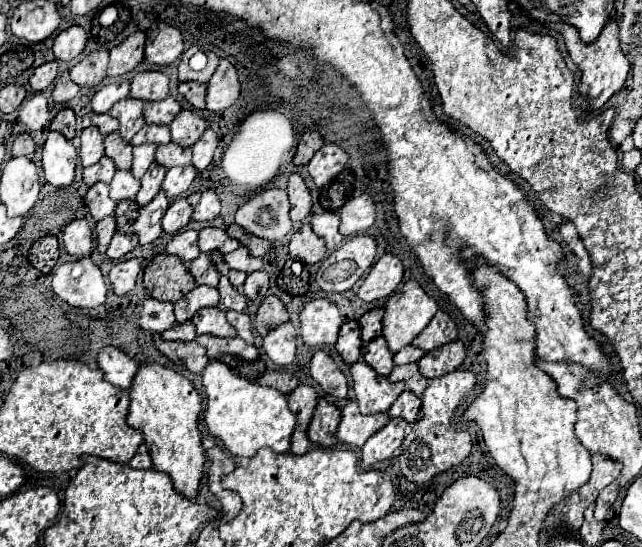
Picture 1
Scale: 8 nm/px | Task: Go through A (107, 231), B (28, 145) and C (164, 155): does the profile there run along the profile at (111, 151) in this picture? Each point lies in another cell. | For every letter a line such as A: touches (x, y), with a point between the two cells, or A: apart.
A: apart
B: apart
C: apart

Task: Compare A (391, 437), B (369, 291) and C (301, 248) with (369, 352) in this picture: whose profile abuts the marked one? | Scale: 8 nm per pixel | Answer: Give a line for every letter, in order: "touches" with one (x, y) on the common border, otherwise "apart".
A: apart
B: apart
C: apart

